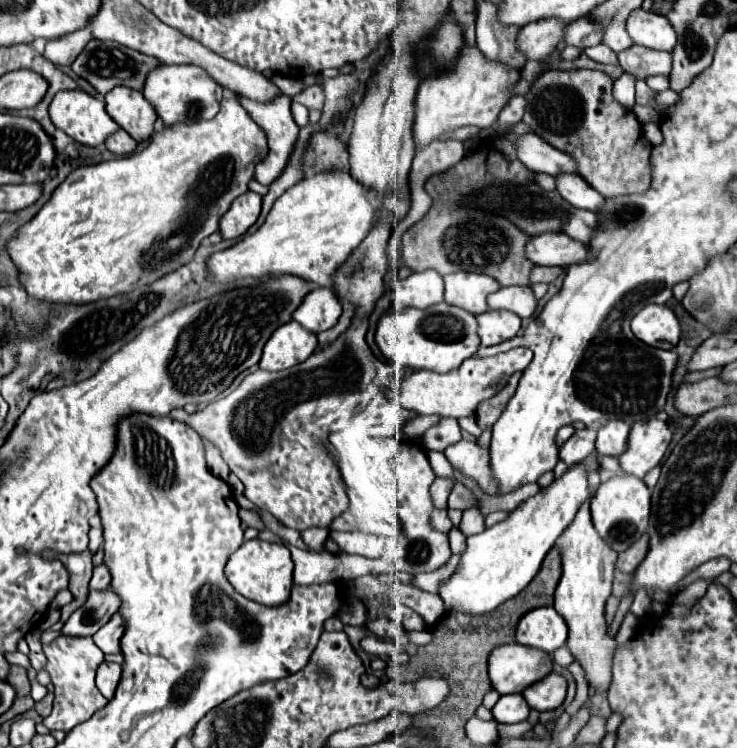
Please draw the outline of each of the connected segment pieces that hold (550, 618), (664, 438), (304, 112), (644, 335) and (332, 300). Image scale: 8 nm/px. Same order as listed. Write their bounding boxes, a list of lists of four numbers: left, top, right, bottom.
[[517,608,567,652],[619,418,673,478],[291,102,309,128],[631,306,681,350],[293,288,341,332]]

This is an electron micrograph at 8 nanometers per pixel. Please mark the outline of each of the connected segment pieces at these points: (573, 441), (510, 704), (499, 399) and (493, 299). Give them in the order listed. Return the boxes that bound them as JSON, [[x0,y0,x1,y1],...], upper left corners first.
[[559,426,597,466],[493,694,529,724],[477,374,521,430],[487,286,537,318]]

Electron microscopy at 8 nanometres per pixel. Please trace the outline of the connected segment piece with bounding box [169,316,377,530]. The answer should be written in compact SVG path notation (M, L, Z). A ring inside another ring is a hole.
M355 316L351 326L339 334L337 340L311 354L309 360L281 372L255 370L243 378L237 390L221 400L207 404L203 410L187 414L183 408L177 408L169 416L195 428L201 438L219 448L225 464L243 482L245 496L255 506L271 512L287 528L326 528L347 510L349 504L339 468L327 450L327 440L333 432L343 430L353 416L365 412L365 388L373 384L373 378L377 376L377 358L371 354L371 348L365 342L365 332L367 316Z

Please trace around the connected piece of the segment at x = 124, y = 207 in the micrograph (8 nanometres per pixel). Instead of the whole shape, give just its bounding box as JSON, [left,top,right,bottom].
[9,98,267,304]

